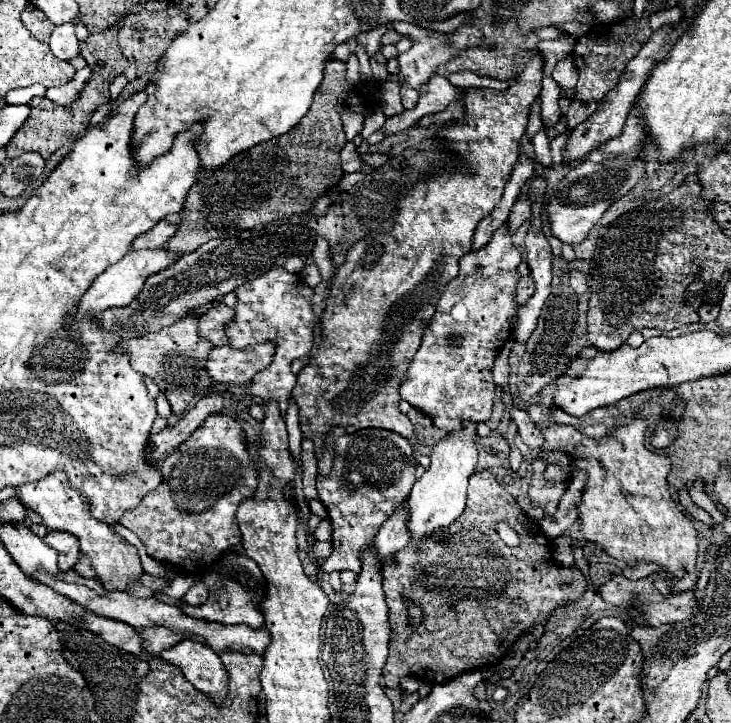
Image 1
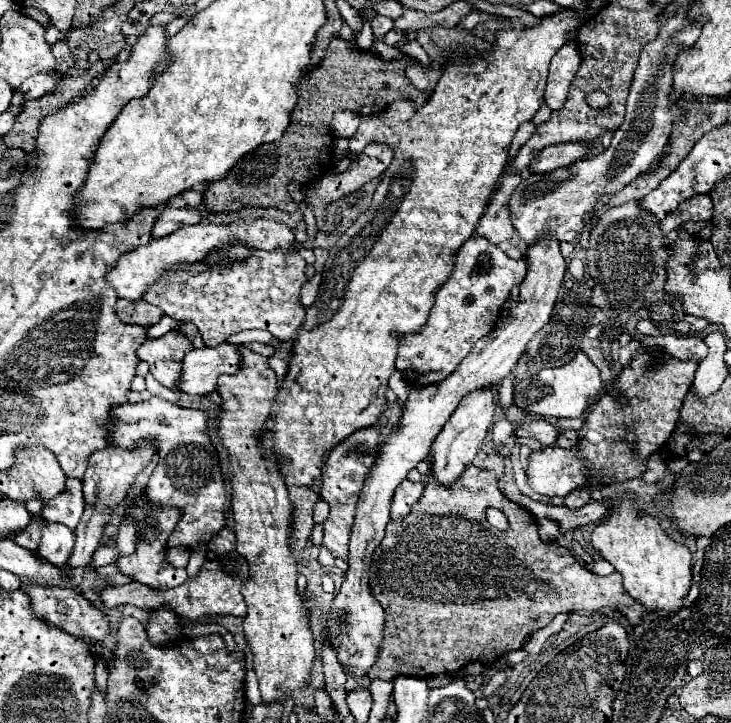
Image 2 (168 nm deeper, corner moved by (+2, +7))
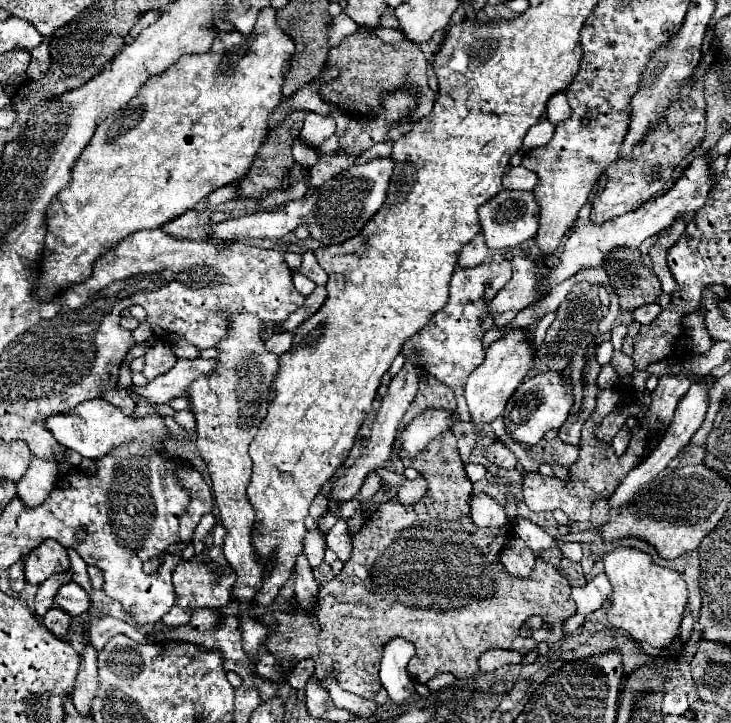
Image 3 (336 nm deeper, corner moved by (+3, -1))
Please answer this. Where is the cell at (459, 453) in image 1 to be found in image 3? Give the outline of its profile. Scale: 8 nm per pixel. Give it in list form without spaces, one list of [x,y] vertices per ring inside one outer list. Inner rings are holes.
[[[526,330],[508,332],[502,340],[488,346],[484,362],[470,374],[464,388],[464,398],[470,410],[470,422],[476,426],[476,430],[482,430],[486,424],[496,420],[504,412],[508,398],[514,394],[526,372],[532,368],[532,358],[534,350],[530,346],[530,336],[526,334]]]

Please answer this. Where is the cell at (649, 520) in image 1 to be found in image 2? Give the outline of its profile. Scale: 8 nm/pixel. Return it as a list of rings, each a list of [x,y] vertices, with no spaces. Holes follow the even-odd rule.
[[[625,498],[617,510],[619,514],[613,512],[607,522],[593,530],[591,544],[623,576],[623,588],[631,598],[643,604],[647,612],[673,616],[683,608],[683,598],[691,586],[691,552],[671,540],[655,518],[637,514],[633,504],[631,498]]]

